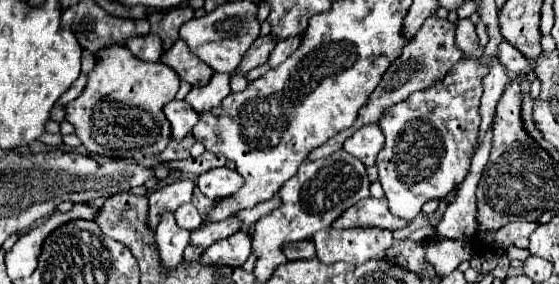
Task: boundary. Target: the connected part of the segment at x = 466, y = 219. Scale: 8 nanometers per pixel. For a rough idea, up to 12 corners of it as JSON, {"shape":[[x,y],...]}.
{"shape":[[491,129],[449,203],[439,237],[475,237],[475,187],[491,151]]}

